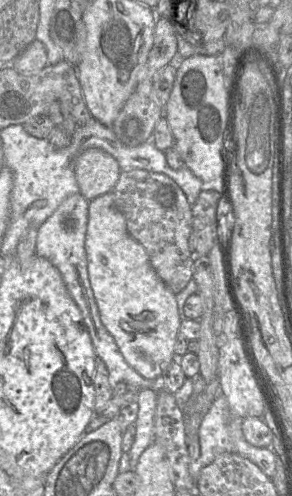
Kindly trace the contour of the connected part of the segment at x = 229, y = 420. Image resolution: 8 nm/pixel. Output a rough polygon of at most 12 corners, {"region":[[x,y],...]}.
{"region":[[220,393],[198,430],[203,467],[236,453],[271,479],[272,449],[249,444]]}

